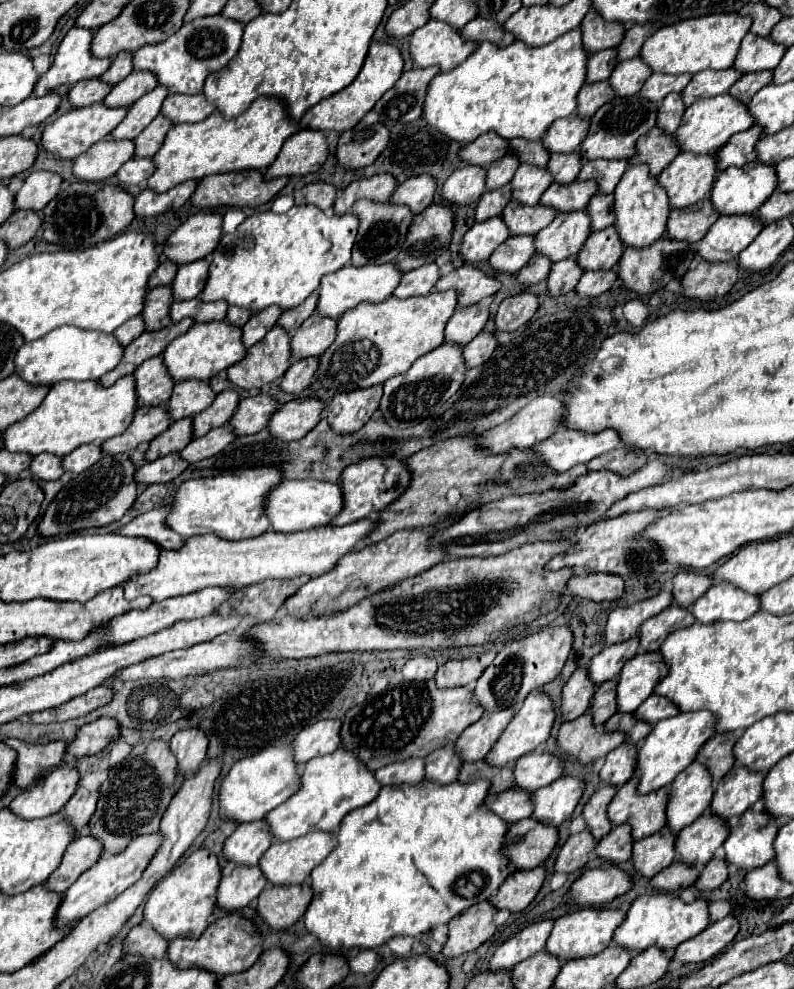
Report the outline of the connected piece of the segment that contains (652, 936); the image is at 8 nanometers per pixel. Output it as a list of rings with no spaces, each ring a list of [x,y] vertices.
[[[653,894],[653,896],[641,896],[637,898],[631,908],[625,914],[625,920],[617,926],[613,934],[613,944],[629,950],[631,954],[639,954],[651,946],[671,952],[681,942],[697,936],[707,928],[709,912],[705,900],[695,900],[691,904],[685,904],[677,896],[671,894]]]

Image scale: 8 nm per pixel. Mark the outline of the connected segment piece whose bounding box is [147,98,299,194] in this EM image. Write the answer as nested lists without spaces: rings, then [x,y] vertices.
[[[257,98],[243,116],[233,120],[225,120],[221,114],[211,114],[195,124],[177,124],[167,132],[161,148],[153,156],[155,172],[147,178],[147,188],[161,194],[181,182],[211,174],[267,170],[277,158],[283,142],[297,130],[299,126],[283,114],[283,104],[275,102],[275,98]]]

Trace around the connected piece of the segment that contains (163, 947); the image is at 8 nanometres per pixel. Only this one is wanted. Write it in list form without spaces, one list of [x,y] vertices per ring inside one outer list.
[[[135,926],[123,940],[123,958],[133,954],[133,956],[143,956],[143,958],[163,958],[167,952],[167,942],[155,934],[149,926]]]

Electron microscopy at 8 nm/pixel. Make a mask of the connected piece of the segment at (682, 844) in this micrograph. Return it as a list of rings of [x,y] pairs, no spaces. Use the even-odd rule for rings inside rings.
[[[701,816],[695,824],[683,828],[675,838],[675,854],[679,862],[701,870],[715,854],[715,850],[727,838],[725,822],[719,822],[715,816]]]

